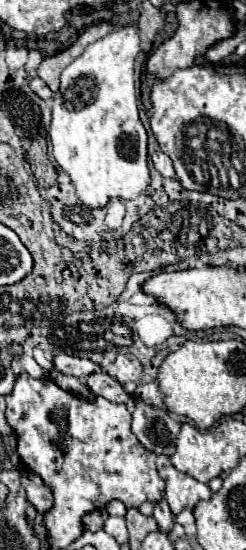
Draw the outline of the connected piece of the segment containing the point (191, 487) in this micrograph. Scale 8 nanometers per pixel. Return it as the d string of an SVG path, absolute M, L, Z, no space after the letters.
M166 463L158 469L160 477L166 483L166 491L164 497L172 509L172 515L176 517L180 511L184 509L194 509L198 505L198 501L208 501L210 499L210 489L206 483L200 483L192 477L188 477L186 473L180 473L174 465Z

